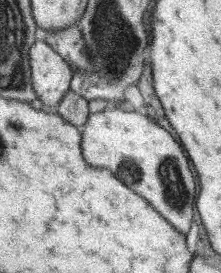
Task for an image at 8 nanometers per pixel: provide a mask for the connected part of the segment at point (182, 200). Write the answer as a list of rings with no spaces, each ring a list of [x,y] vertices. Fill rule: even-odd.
[[[109,106],[101,112],[92,113],[81,131],[82,153],[89,165],[111,170],[124,185],[150,201],[171,225],[177,227],[179,233],[185,236],[189,233],[191,223],[195,221],[197,181],[189,169],[189,157],[167,129],[135,110],[123,111]],[[167,159],[185,159],[187,177],[161,177],[159,171]]]

